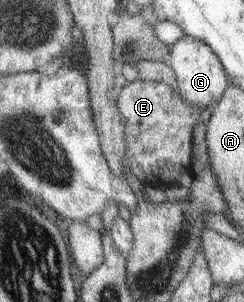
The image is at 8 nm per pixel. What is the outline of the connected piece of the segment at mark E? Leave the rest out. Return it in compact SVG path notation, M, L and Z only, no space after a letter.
M136 79L127 81L123 87L118 88L116 101L117 109L121 113L123 127L125 127L125 159L129 170L141 182L158 186L161 183L178 181L179 175L189 171L191 165L191 149L193 149L193 128L200 120L199 107L191 106L185 102L173 86L163 81L143 81Z

